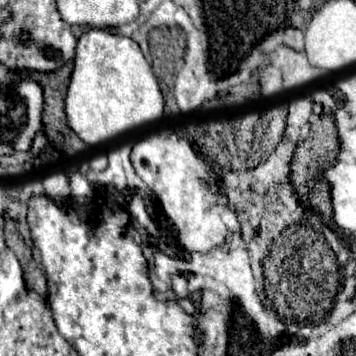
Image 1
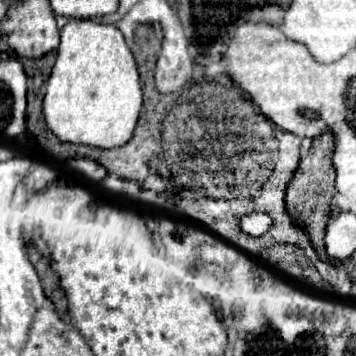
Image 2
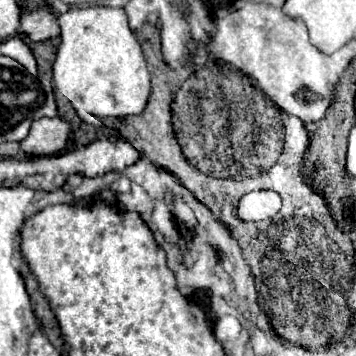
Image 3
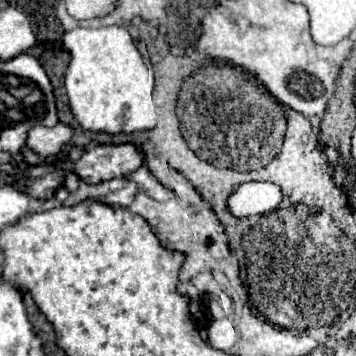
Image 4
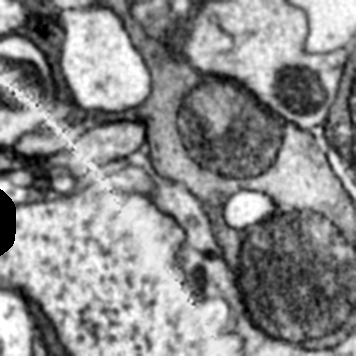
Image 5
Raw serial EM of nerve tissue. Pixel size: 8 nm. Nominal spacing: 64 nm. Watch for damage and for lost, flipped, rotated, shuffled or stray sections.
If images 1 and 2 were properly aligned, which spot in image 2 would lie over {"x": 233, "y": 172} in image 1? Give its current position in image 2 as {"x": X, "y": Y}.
{"x": 221, "y": 200}

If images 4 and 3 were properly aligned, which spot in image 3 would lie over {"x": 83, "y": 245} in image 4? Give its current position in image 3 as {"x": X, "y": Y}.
{"x": 87, "y": 237}

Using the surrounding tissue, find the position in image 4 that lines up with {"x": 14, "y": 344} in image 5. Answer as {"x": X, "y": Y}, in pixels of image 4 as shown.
{"x": 13, "y": 353}

